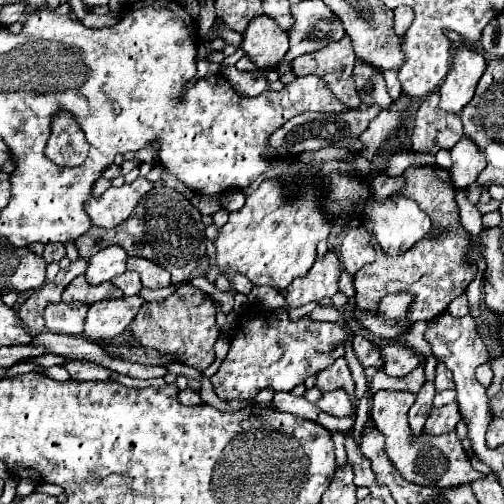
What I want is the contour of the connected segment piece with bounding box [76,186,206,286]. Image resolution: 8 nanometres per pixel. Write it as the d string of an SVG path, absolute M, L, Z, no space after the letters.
M164 186L152 188L138 204L134 216L128 218L122 226L114 230L102 230L92 226L86 234L82 234L82 238L76 238L78 254L82 258L90 258L112 244L122 246L128 256L140 256L162 266L172 274L172 282L176 286L186 282L206 262L206 236L200 212L180 192Z

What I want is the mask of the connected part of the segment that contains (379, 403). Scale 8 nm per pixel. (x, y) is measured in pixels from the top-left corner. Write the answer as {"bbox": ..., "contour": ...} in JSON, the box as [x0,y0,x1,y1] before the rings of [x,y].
{"bbox":[372,390,484,488],"contour":[[[380,390],[374,394],[374,408],[372,420],[376,428],[386,436],[386,454],[394,468],[406,478],[408,482],[432,488],[456,488],[462,484],[472,484],[474,480],[484,478],[482,472],[476,472],[470,466],[470,458],[458,440],[456,432],[446,432],[440,436],[420,434],[412,440],[412,430],[408,426],[408,410],[414,404],[416,394],[410,392],[396,392],[396,390]]]}

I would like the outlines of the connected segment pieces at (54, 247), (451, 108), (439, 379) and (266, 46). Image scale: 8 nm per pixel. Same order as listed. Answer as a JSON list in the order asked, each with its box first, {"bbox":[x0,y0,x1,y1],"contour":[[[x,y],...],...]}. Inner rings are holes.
[{"bbox":[42,242,66,262],"contour":[[[56,242],[56,244],[46,244],[42,256],[46,258],[46,262],[58,262],[58,260],[62,260],[62,258],[66,256],[66,248],[64,248],[64,244],[60,244],[60,242]]]},{"bbox":[440,48,486,114],"contour":[[[458,48],[452,56],[452,68],[440,86],[440,110],[460,114],[462,108],[472,100],[484,70],[486,60],[482,54],[468,48]]]},{"bbox":[434,362,454,392],"contour":[[[438,362],[436,380],[434,380],[436,392],[440,392],[440,390],[448,390],[448,388],[454,388],[454,380],[452,380],[452,374],[450,374],[450,370],[446,370],[446,366],[440,366],[440,364],[442,364],[442,362]]]},{"bbox":[242,16,288,68],"contour":[[[258,16],[244,32],[242,50],[258,68],[276,68],[288,52],[288,34],[270,16]]]}]

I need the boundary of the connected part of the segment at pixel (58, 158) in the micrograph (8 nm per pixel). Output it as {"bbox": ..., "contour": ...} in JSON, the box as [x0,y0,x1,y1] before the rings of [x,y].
{"bbox":[46,112,88,166],"contour":[[[62,112],[54,118],[52,136],[46,144],[46,158],[50,158],[58,166],[78,166],[88,156],[88,142],[80,132],[78,124],[70,114]]]}

